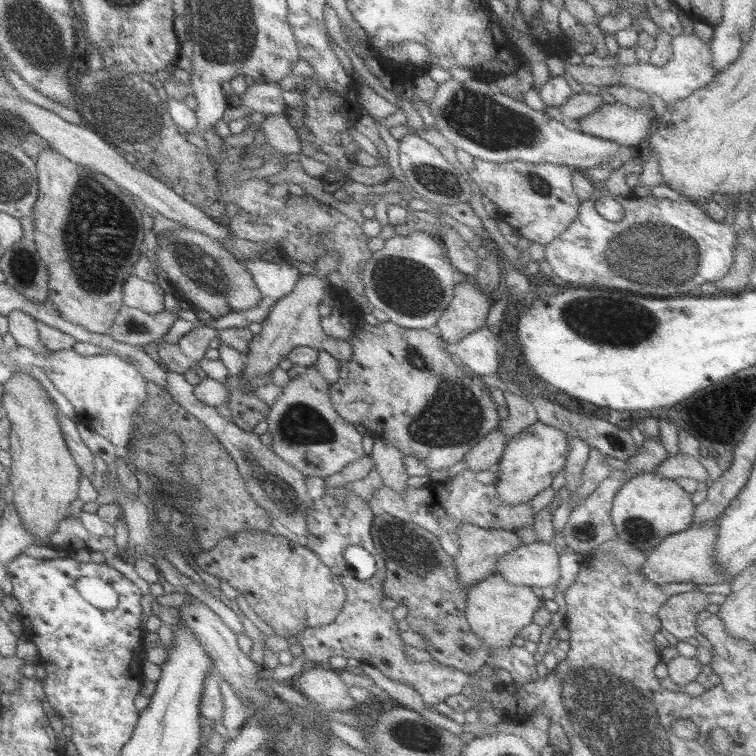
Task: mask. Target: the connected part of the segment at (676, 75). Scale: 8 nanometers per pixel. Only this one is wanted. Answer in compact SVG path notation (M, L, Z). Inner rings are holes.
M679 33L672 36L670 42L672 55L669 60L660 67L649 63L636 62L621 66L614 65L618 76L617 85L636 88L647 94L655 93L665 104L674 103L676 100L685 98L690 92L709 84L715 76L716 70L710 57L709 41L703 42L695 33Z

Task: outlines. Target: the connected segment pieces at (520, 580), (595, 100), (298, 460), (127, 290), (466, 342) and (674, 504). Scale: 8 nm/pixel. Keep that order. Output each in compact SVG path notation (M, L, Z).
M543 542L522 543L511 552L502 554L493 567L494 574L500 574L505 582L513 586L528 586L529 588L543 588L554 586L559 578L558 569L559 550L552 543Z
M585 91L572 92L571 96L561 106L546 106L543 111L549 115L549 118L572 128L575 120L586 114L591 114L603 102L605 102L604 97L598 94Z
M317 362L303 367L302 373L297 374L295 378L289 379L289 382L282 386L281 395L269 407L266 431L271 434L271 450L282 461L298 470L305 478L310 476L324 478L339 472L348 462L357 460L357 458L364 455L364 451L361 449L362 434L357 432L350 422L343 420L333 410L328 397L330 383L321 374L317 373L315 369Z
M131 274L121 287L122 306L131 307L153 316L163 309L164 292L157 284L150 284Z
M485 326L460 338L449 349L465 368L477 375L487 376L497 371L499 342Z
M647 472L621 482L608 515L616 537L646 554L662 538L686 530L692 524L693 511L694 505L688 492L673 480Z

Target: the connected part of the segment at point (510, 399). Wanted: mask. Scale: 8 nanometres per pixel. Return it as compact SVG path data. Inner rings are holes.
M503 388L504 401L506 402L508 415L506 419L501 419L498 430L504 432L507 439L519 434L526 426L536 421L536 414L532 404L520 394L514 394Z

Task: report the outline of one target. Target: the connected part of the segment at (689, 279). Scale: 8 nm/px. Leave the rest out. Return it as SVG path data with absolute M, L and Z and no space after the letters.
M593 187L592 193L589 195L587 200L579 203L579 210L577 214L577 218L569 224L568 228L565 228L561 234L559 234L555 239L551 240L548 244L543 245L543 259L547 264L549 264L549 268L551 268L551 272L557 278L565 281L565 283L575 289L585 289L585 290L601 290L601 291L615 291L615 290L627 290L627 292L635 292L635 294L639 294L639 296L659 296L659 298L663 298L663 296L671 296L671 298L677 298L677 296L681 296L681 294L687 294L689 290L693 290L695 286L699 286L699 284L711 284L711 282L716 282L720 280L722 276L725 276L725 273L731 267L733 263L733 249L737 247L737 234L739 233L751 233L754 234L751 230L751 226L749 226L749 210L743 210L741 212L737 212L735 218L731 224L723 224L719 222L713 222L711 218L703 212L701 209L701 205L694 204L689 202L688 199L679 197L678 199L671 201L669 199L661 199L656 198L653 195L648 195L647 197L642 198L627 198L621 196L611 196L613 197L623 209L623 216L621 216L621 220L619 222L608 222L604 220L595 212L595 201L602 196L611 196L607 192L607 190L596 189Z

